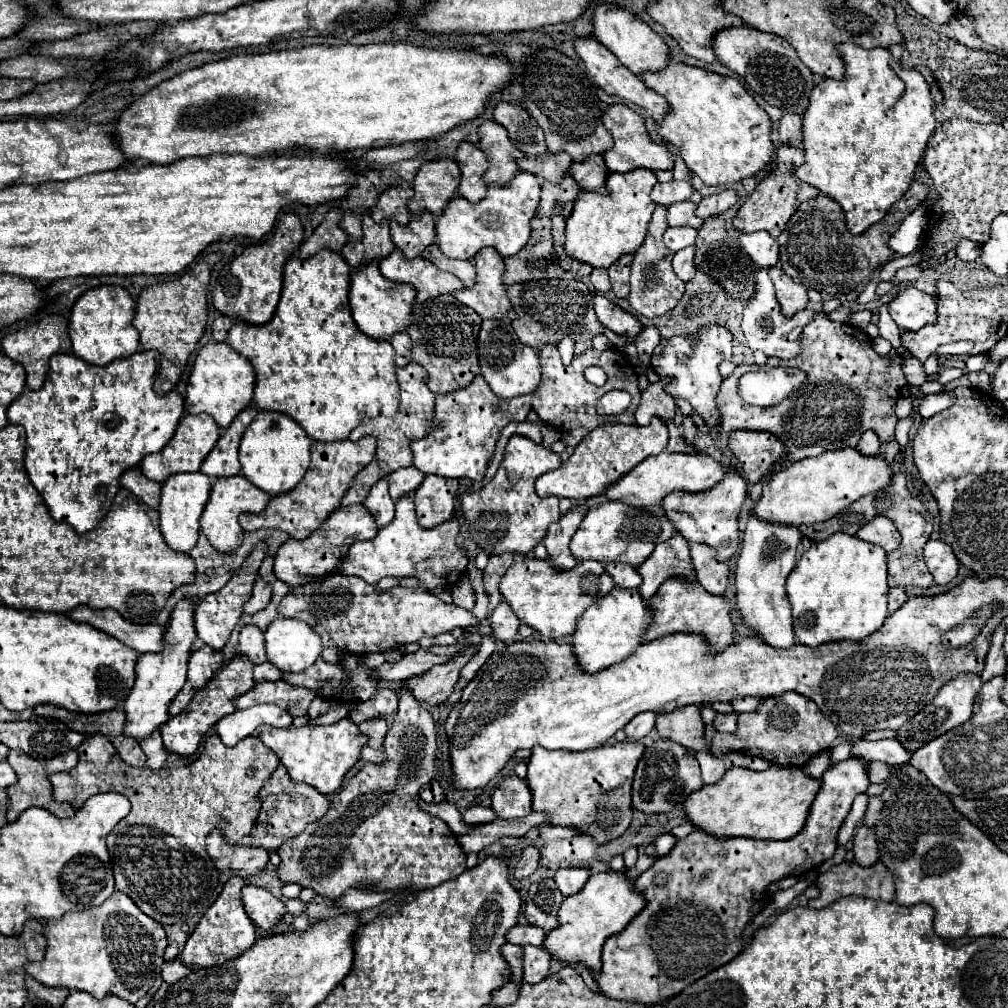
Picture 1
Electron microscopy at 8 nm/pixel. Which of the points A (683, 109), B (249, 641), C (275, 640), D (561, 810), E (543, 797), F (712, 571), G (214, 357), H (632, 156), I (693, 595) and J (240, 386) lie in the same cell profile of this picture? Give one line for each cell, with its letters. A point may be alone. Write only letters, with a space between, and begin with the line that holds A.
A
B
C
D E
F
G J
H
I

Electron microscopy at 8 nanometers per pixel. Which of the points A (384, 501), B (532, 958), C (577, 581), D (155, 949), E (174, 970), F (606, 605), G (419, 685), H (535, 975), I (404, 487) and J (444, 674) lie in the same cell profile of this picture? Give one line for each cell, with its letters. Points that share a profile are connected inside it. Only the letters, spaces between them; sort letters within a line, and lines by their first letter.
A
B H
C
D
E
F
G J
I

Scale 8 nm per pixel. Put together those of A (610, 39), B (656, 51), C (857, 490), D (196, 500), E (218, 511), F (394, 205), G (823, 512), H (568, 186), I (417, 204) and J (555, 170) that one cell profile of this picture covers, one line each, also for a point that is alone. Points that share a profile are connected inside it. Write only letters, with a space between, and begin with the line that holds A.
A B
C G
D
E
F
H
I
J

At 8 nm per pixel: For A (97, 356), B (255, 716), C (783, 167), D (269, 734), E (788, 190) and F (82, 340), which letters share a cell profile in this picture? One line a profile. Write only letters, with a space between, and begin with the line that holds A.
A F
B
C E
D

